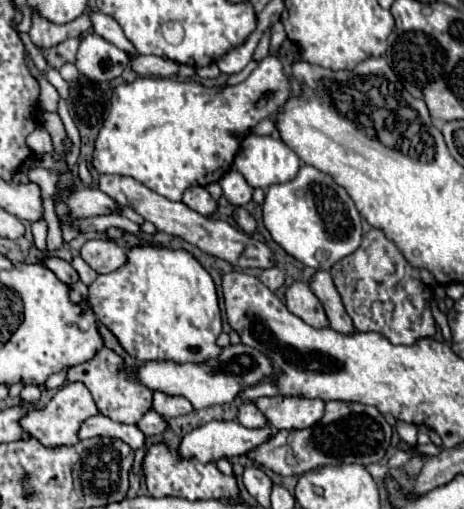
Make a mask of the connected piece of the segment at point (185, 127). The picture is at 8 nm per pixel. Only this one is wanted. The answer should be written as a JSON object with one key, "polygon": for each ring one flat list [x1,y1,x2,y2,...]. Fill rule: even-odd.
{"polygon":[[282,22,272,24,272,56,262,60,242,84,224,88,222,92,192,82,148,76,116,86,110,114,94,142,92,166,100,174,130,176,168,200,182,200,184,190,190,186,218,182,230,170,240,142,250,128,278,110,290,94,288,76,276,54,284,40,286,32],[264,92,274,92,274,96,266,106,256,108,254,102]]}

